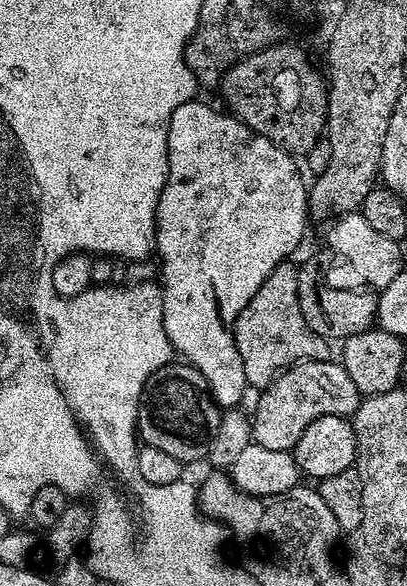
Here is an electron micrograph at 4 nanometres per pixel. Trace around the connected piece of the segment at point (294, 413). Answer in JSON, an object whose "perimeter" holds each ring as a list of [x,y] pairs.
{"perimeter":[[[340,361],[295,362],[282,369],[277,377],[261,391],[259,404],[251,414],[254,443],[272,451],[292,451],[293,446],[307,432],[307,426],[319,416],[349,418],[357,410],[362,394],[347,376],[347,368]]]}

